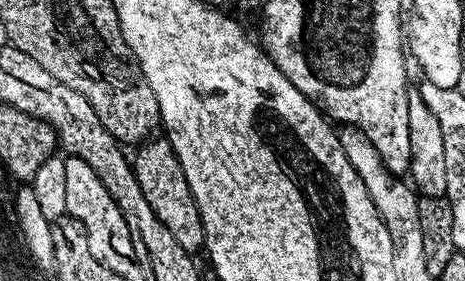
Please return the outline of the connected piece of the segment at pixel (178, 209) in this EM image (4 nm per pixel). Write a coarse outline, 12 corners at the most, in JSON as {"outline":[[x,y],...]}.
{"outline":[[150,138],[131,159],[135,181],[184,251],[205,230],[168,138]]}

